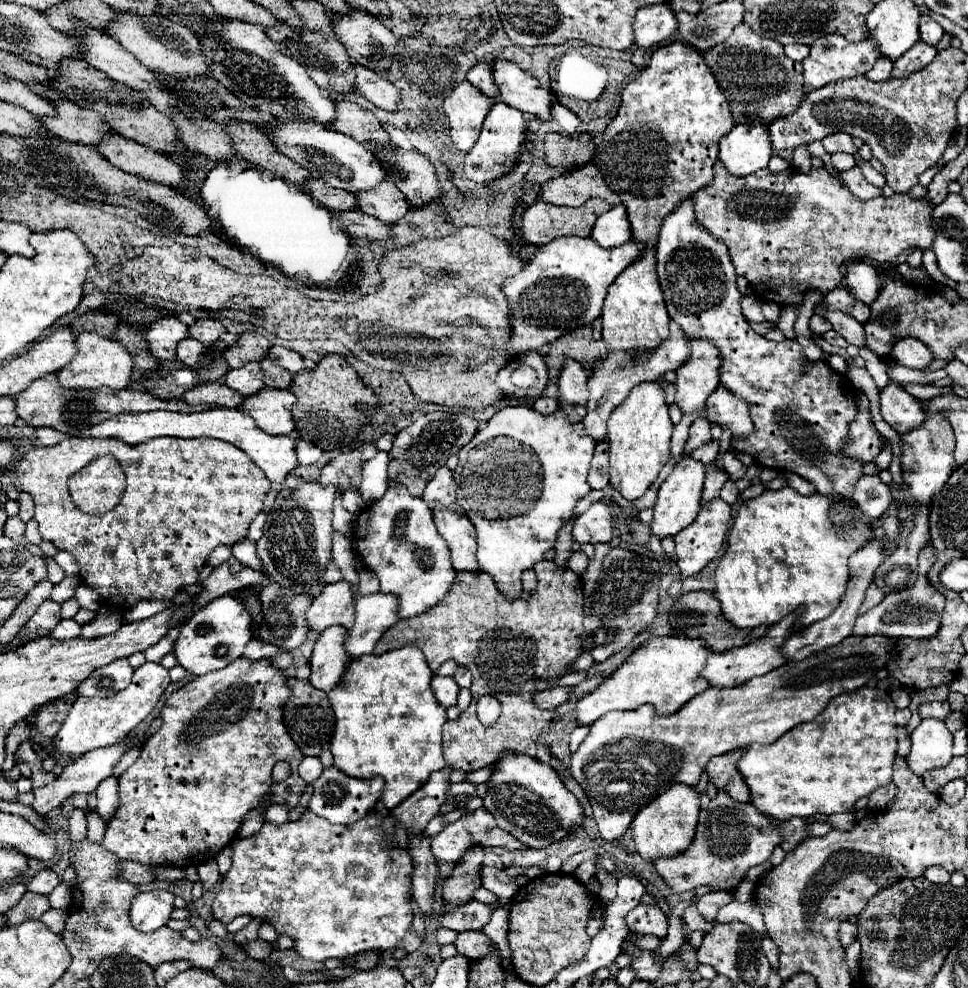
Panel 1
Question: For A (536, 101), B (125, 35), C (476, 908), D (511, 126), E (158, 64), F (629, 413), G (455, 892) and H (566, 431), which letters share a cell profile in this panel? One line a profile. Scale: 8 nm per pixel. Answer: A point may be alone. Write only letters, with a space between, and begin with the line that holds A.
A
B E
C
D
F
G
H

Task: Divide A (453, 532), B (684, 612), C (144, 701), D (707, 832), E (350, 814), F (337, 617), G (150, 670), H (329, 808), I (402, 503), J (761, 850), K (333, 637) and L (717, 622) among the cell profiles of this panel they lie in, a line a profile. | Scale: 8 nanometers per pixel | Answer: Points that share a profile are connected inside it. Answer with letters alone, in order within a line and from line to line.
A
B L
C G
D J
E H
F
I
K

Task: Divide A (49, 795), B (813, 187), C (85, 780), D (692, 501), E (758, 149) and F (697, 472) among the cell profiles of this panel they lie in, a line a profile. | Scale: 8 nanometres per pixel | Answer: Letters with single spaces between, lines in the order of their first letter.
A C
B
D F
E

